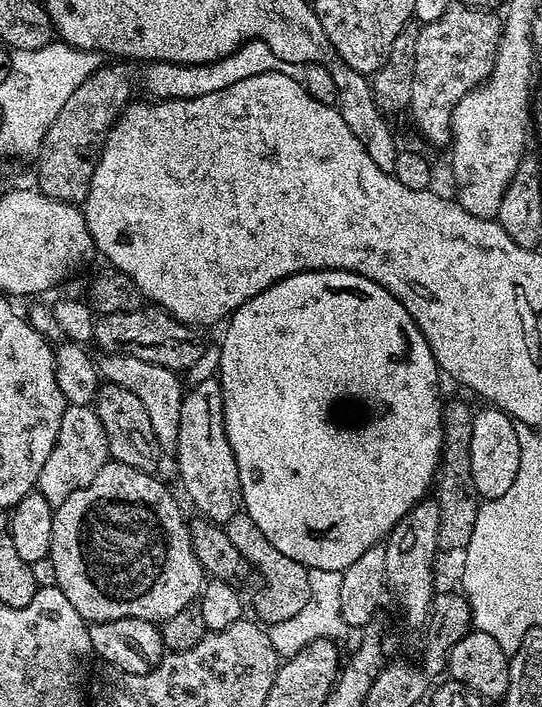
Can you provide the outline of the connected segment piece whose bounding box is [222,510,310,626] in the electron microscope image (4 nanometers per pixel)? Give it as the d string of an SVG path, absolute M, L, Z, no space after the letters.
M243 510L238 511L232 518L222 524L224 533L242 550L242 554L252 563L255 575L264 579L264 585L256 592L256 612L265 625L271 626L278 622L285 622L305 606L306 600L310 598L309 569L303 568L294 558L286 558L282 550L277 550L270 543L270 538L262 534L262 529L254 523L254 518Z

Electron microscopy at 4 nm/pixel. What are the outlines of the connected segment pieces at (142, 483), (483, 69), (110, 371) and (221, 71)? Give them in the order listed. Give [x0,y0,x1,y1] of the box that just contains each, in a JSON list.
[[47,459,206,624],[407,2,502,145],[98,352,186,453],[144,40,306,100]]

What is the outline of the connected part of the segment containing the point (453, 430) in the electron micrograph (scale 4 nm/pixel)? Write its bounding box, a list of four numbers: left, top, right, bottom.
[434,400,482,550]

